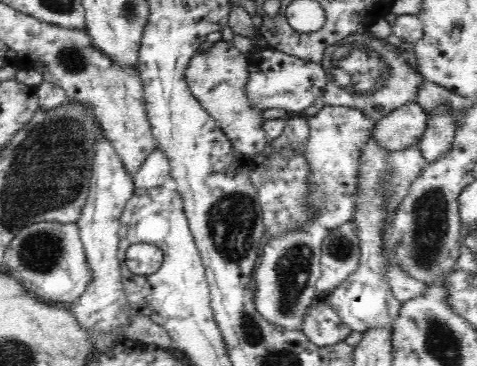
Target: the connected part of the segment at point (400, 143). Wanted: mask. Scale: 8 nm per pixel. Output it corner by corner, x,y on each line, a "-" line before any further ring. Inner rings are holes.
416,101
395,108
375,122
376,143
390,151
418,146
426,130
428,113

